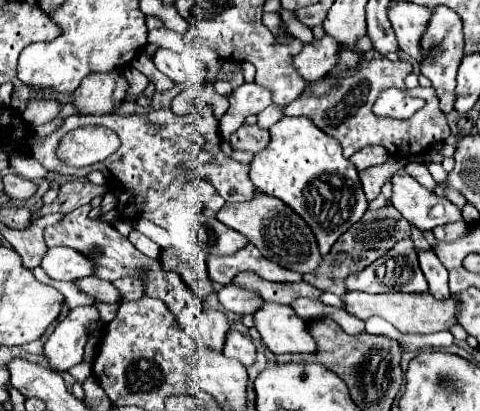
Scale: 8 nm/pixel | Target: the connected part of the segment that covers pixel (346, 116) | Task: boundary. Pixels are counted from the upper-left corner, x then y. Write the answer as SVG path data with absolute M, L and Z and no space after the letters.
M363 57L363 65L359 65L359 69L351 69L351 73L343 73L343 81L339 81L339 85L331 89L331 93L323 93L323 97L311 97L311 93L303 93L299 99L295 99L285 107L285 115L309 117L319 129L323 129L323 133L335 137L341 143L343 155L347 159L365 145L381 145L395 159L407 159L427 153L433 143L441 143L451 135L446 116L439 109L439 100L433 87L407 90L412 96L424 98L426 103L409 119L403 121L381 119L371 111L377 95L383 89L387 87L406 89L405 77L409 73L411 73L411 63L407 61L401 59L389 61L383 57L375 57L369 61Z

